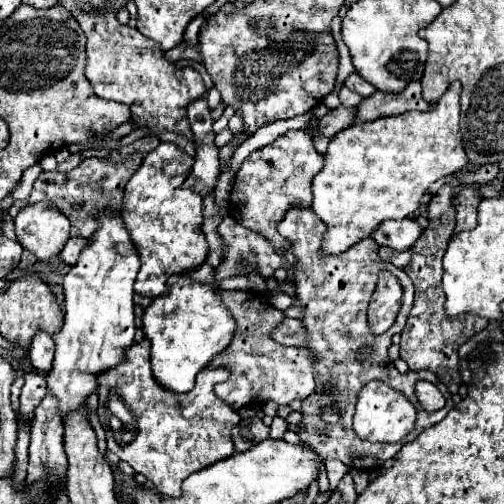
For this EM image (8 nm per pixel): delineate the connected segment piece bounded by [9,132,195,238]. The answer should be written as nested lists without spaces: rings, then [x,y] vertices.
[[[165,132],[161,136],[145,136],[135,140],[129,146],[121,146],[111,150],[111,154],[105,160],[99,158],[83,158],[81,164],[77,168],[69,172],[41,172],[39,178],[33,184],[31,196],[27,200],[15,200],[13,206],[9,208],[9,216],[15,218],[17,212],[27,206],[27,204],[35,204],[41,200],[51,200],[69,220],[71,220],[71,236],[81,236],[81,238],[89,238],[97,224],[95,224],[95,214],[101,212],[105,206],[113,206],[115,210],[121,208],[121,198],[123,198],[123,190],[125,184],[129,182],[129,178],[139,170],[143,158],[147,156],[147,152],[155,150],[161,142],[175,142],[177,146],[181,146],[181,150],[187,150],[187,154],[195,154],[195,146],[189,138],[173,134],[173,132]]]

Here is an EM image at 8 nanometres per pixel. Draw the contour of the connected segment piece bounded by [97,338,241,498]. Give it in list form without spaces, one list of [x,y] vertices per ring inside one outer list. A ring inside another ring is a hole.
[[[143,338],[141,342],[131,344],[131,346],[125,350],[125,360],[123,360],[121,364],[117,364],[117,366],[109,368],[107,372],[101,372],[101,376],[97,376],[97,382],[99,382],[99,388],[97,388],[97,392],[99,392],[99,410],[97,410],[97,414],[99,414],[99,422],[101,422],[101,426],[103,426],[105,432],[107,432],[107,448],[109,448],[113,454],[117,454],[119,460],[125,460],[137,474],[143,474],[145,478],[149,478],[149,480],[159,488],[157,492],[175,498],[175,496],[181,496],[181,482],[183,482],[189,474],[193,474],[193,472],[197,472],[197,470],[201,470],[201,468],[205,468],[205,466],[209,466],[209,464],[213,464],[213,462],[217,462],[217,460],[223,460],[223,458],[227,458],[227,456],[231,456],[231,454],[235,452],[235,448],[233,448],[233,440],[231,440],[231,428],[233,428],[241,418],[239,418],[239,414],[235,412],[235,408],[229,408],[229,404],[225,404],[225,400],[217,398],[217,396],[215,396],[215,390],[213,390],[215,384],[229,380],[229,376],[231,376],[229,370],[225,370],[225,368],[203,368],[203,370],[197,374],[197,382],[195,382],[195,388],[193,388],[191,392],[187,392],[187,394],[175,394],[175,392],[163,388],[163,386],[155,380],[155,376],[153,376],[153,372],[151,372],[151,356],[149,356],[149,348],[151,348],[151,344],[149,344],[147,338]],[[111,396],[119,396],[119,398],[129,406],[129,410],[131,410],[133,416],[135,416],[135,430],[125,430],[125,428],[123,428],[123,422],[119,422],[119,418],[115,418],[115,414],[113,414],[111,408],[109,408],[109,400],[111,400]]]

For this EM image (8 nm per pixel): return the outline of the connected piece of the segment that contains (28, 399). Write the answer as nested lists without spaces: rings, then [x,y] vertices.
[[[35,368],[25,372],[25,386],[21,390],[21,410],[19,414],[27,420],[33,418],[33,410],[39,406],[41,398],[45,396],[47,384],[45,384],[45,376],[39,374]]]

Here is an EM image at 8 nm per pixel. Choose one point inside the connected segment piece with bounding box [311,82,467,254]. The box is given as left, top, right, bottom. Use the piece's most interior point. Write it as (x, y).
(375, 171)

